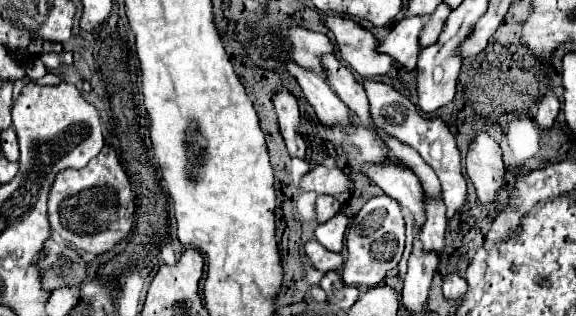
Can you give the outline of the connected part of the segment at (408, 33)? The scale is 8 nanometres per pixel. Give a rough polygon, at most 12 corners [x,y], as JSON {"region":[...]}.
{"region":[[421,16],[399,20],[377,44],[407,72],[415,70]]}

